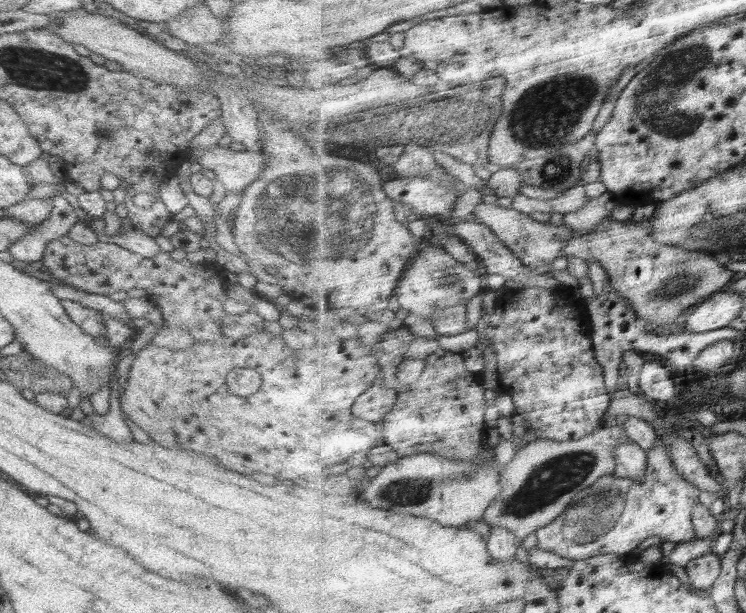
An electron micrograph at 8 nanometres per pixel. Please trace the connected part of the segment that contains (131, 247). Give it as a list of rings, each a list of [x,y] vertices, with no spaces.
[[[133,228],[127,232],[119,232],[115,235],[106,235],[106,233],[97,233],[99,242],[113,243],[135,254],[140,254],[144,258],[154,258],[158,252],[161,252],[159,245],[154,237],[148,236],[140,229]]]

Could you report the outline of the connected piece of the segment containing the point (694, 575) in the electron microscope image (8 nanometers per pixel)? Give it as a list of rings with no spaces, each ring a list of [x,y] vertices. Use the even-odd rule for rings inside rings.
[[[714,552],[705,554],[688,563],[685,570],[695,588],[710,590],[723,571],[722,557]]]

